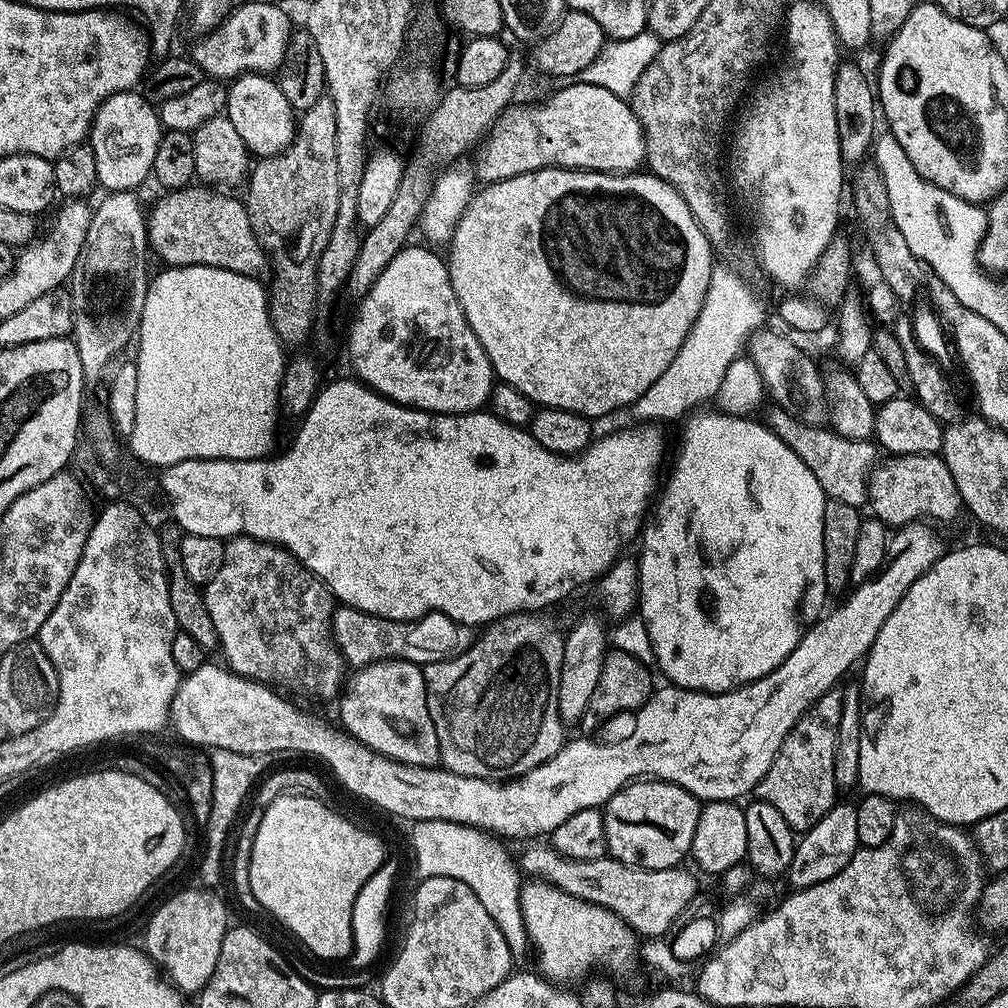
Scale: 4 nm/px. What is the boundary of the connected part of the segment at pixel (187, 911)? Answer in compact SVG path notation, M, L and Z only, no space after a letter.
M193 887L174 893L153 914L144 932L142 948L148 959L181 993L199 994L206 982L210 982L214 966L218 966L218 950L222 950L222 938L228 933L230 921L227 906L215 896L215 891Z

